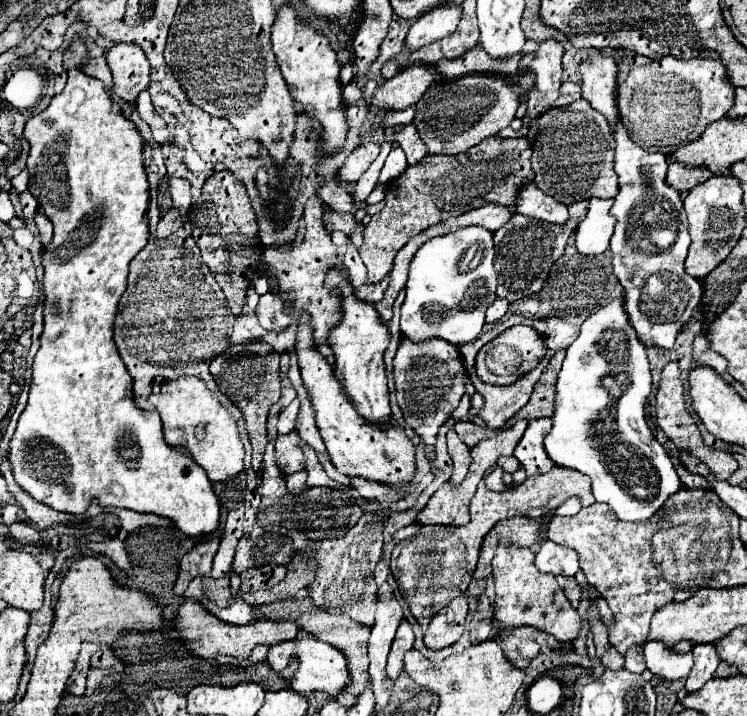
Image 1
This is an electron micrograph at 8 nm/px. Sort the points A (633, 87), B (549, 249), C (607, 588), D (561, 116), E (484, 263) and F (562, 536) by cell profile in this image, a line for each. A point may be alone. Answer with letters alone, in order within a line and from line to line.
A
B
C F
D
E

